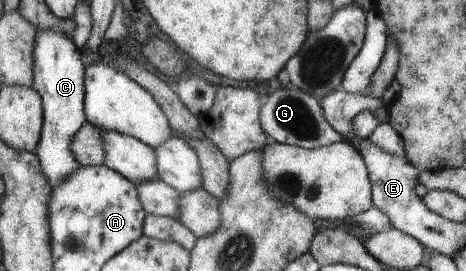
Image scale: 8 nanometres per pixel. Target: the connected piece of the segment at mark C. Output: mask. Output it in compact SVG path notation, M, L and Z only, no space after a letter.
M47 30L39 33L36 50L36 83L35 88L44 97L46 108L44 135L37 154L41 157L45 174L51 180L53 188L65 184L79 168L83 168L80 157L73 149L77 134L87 126L87 79L88 65L85 64L82 48L72 36L61 30Z

